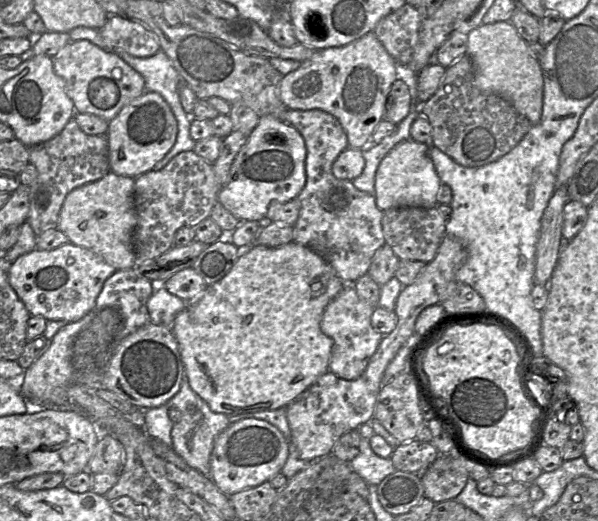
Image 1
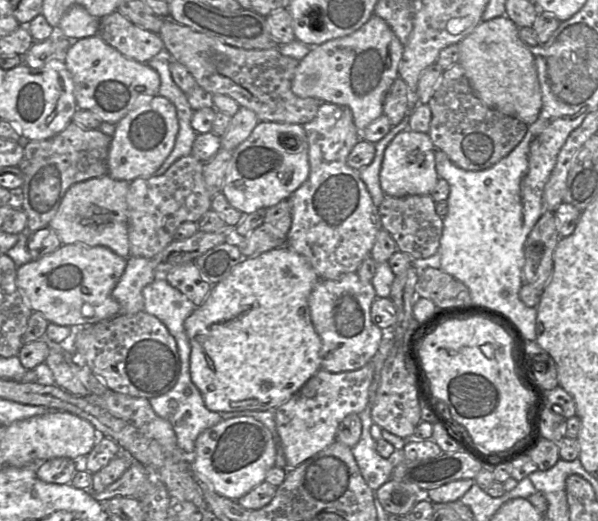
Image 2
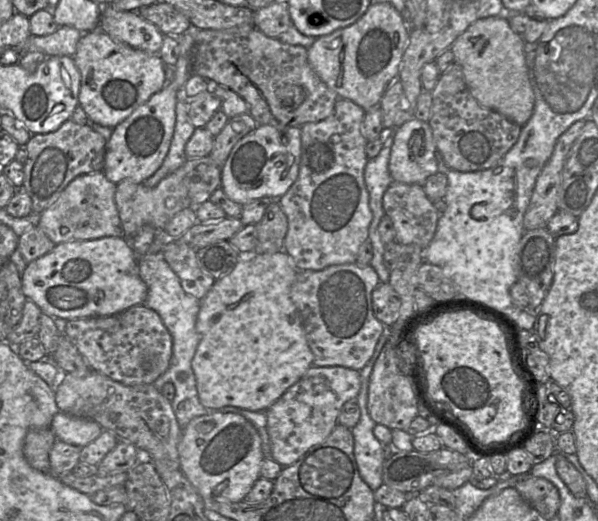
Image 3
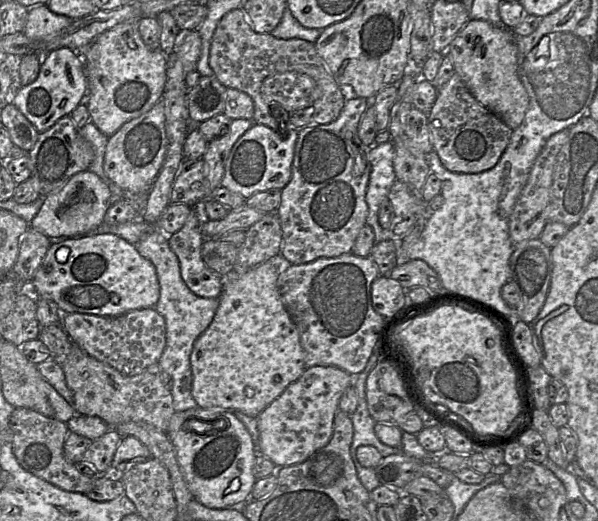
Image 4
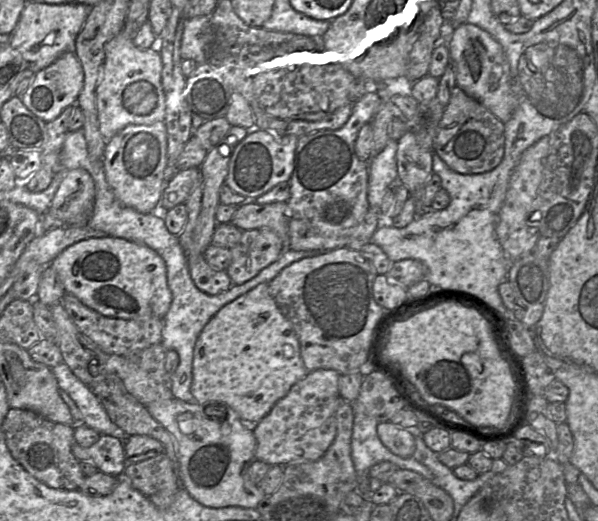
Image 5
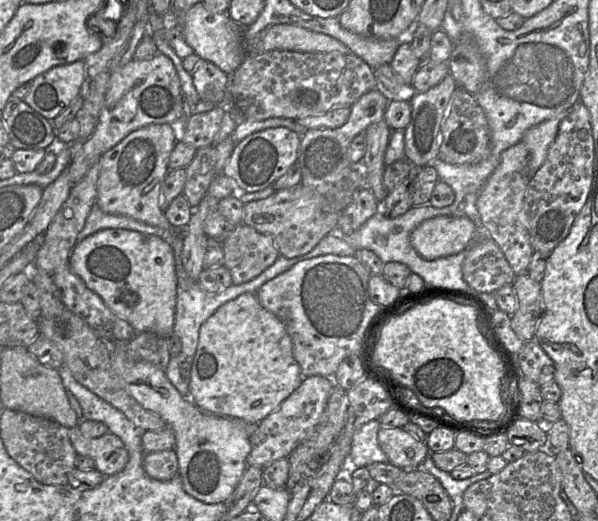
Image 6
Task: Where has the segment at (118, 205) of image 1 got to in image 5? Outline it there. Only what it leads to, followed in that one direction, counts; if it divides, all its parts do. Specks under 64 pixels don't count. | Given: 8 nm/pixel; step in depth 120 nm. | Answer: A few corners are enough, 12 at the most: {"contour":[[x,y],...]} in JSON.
{"contour":[[66,170],[48,212],[69,227],[84,211],[90,219],[94,180]]}

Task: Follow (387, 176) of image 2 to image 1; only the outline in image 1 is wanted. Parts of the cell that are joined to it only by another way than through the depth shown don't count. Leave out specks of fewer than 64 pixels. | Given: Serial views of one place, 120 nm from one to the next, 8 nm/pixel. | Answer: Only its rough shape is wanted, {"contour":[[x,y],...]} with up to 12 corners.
{"contour":[[395,145],[375,177],[376,205],[434,208],[430,147]]}

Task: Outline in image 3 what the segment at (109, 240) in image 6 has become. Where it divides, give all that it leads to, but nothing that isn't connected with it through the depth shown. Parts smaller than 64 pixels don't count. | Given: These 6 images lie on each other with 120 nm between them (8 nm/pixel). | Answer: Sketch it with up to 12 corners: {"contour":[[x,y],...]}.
{"contour":[[124,236],[57,244],[21,279],[68,321],[144,304]]}

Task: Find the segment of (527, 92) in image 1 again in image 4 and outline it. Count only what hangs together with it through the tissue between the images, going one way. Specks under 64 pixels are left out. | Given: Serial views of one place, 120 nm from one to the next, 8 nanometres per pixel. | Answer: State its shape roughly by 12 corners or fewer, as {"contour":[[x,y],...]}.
{"contour":[[470,19],[445,53],[512,130],[529,95],[511,29]]}

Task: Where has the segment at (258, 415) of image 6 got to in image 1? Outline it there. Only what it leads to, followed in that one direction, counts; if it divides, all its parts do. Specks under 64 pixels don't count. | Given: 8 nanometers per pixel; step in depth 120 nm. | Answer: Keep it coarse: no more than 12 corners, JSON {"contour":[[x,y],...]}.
{"contour":[[252,244],[172,325],[216,413],[287,407],[329,371],[345,283]]}

